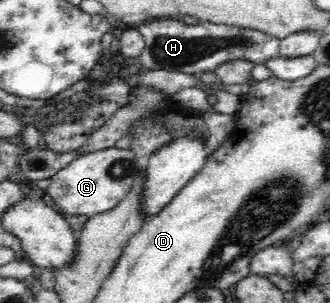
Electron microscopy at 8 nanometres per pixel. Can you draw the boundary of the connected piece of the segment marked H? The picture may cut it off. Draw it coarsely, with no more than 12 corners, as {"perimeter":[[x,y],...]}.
{"perimeter":[[227,24],[136,26],[141,68],[188,74],[264,64],[280,39]]}

